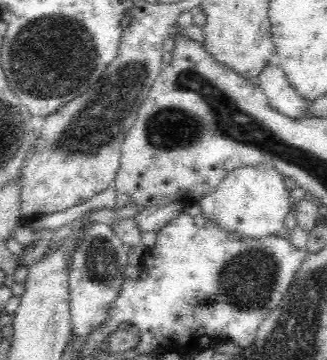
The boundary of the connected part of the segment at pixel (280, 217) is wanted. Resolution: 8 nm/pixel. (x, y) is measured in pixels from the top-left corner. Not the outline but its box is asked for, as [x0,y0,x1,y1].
[198,164,292,239]

